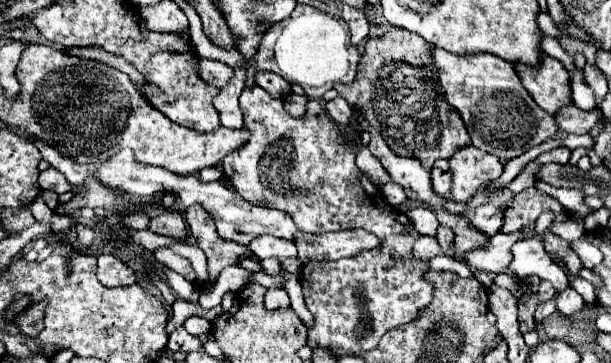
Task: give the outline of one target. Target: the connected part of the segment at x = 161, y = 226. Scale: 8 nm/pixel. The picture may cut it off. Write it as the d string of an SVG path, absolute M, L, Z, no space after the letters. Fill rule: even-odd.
M165 193L163 195L163 205L166 211L149 222L148 229L159 235L165 235L178 240L184 240L189 236L186 223L181 214L173 208L175 203L175 193Z

